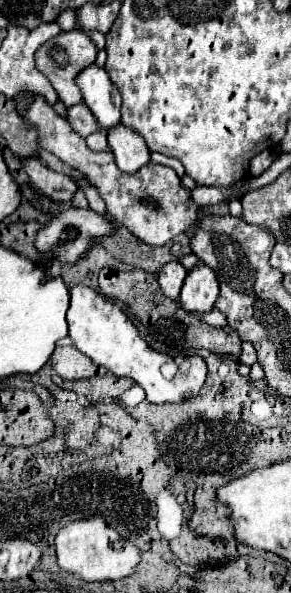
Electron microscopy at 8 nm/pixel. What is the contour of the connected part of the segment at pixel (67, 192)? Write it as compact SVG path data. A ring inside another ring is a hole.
M23 159L21 163L23 163L23 167L25 167L27 175L29 175L31 185L35 189L43 191L51 201L69 203L73 199L73 195L77 191L77 185L69 175L51 171L39 159Z

